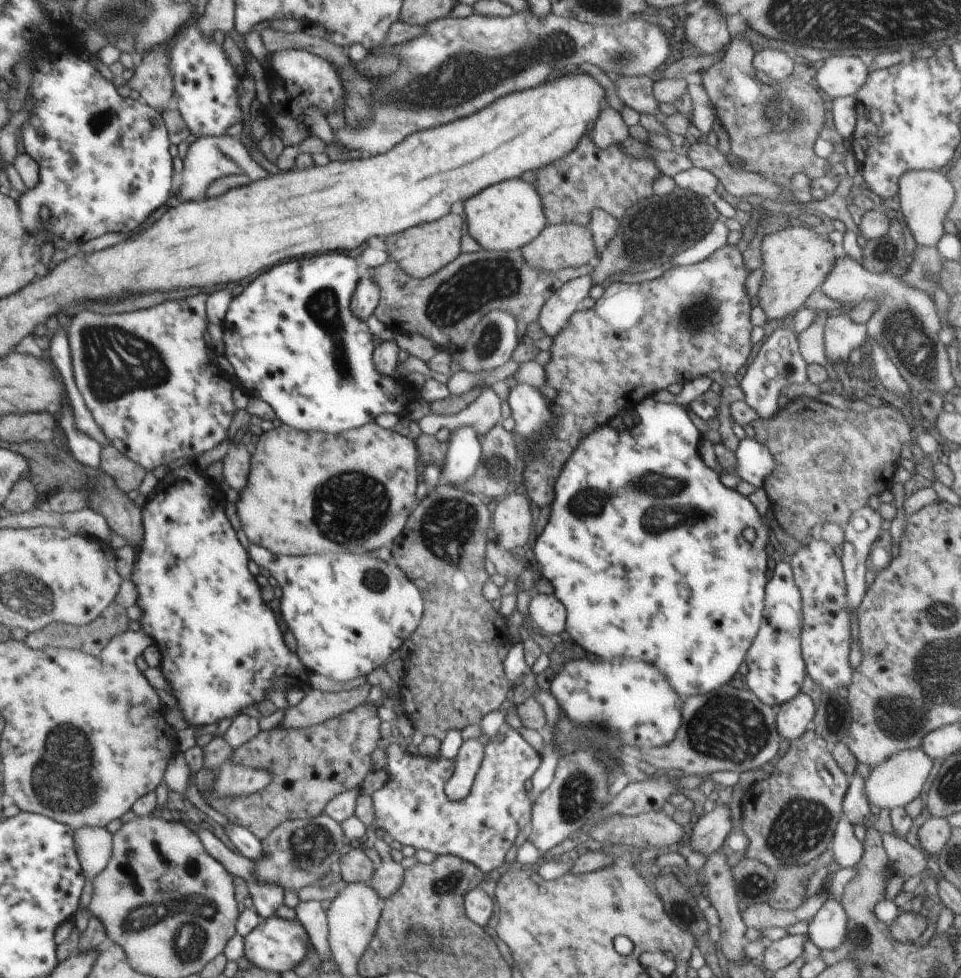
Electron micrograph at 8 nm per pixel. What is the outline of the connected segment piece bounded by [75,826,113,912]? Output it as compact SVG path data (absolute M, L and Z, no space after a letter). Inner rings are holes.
M84 826L75 830L75 844L80 844L80 860L84 860L82 868L88 882L88 892L84 892L84 900L80 900L82 910L89 912L88 904L92 898L92 882L108 865L112 856L113 834L106 827Z

